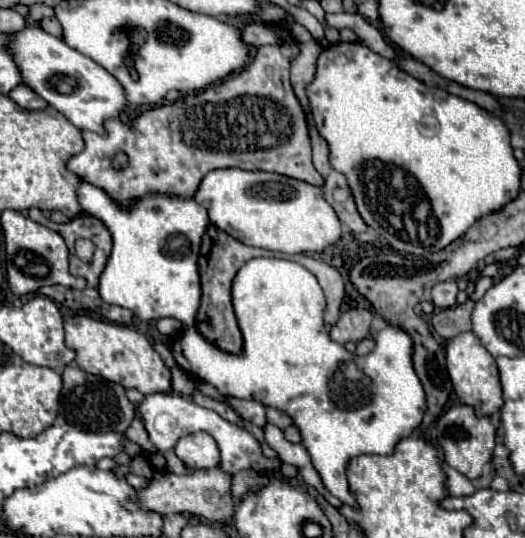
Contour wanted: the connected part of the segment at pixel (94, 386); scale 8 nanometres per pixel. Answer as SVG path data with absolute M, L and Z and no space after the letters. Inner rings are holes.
M68 365L64 371L64 387L60 395L60 417L64 417L72 427L76 429L86 429L86 431L126 431L136 417L136 407L128 401L126 389L118 383L94 377L78 369L76 365ZM112 393L112 395L110 395Z

